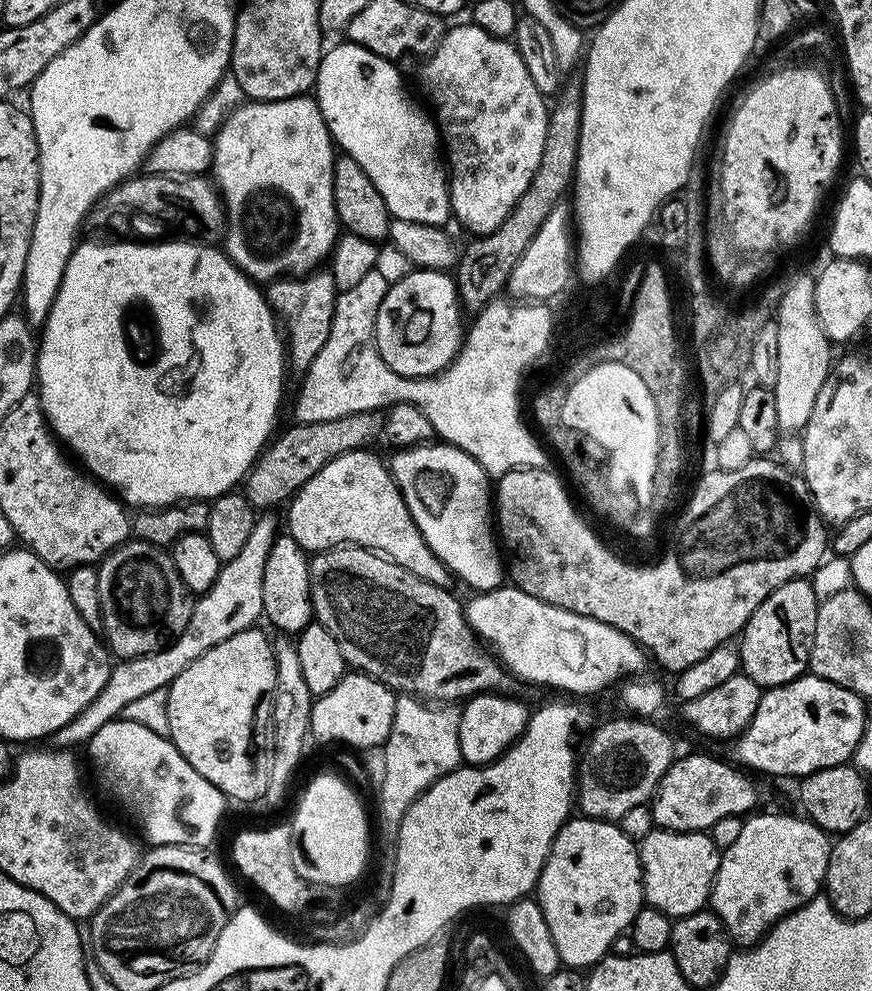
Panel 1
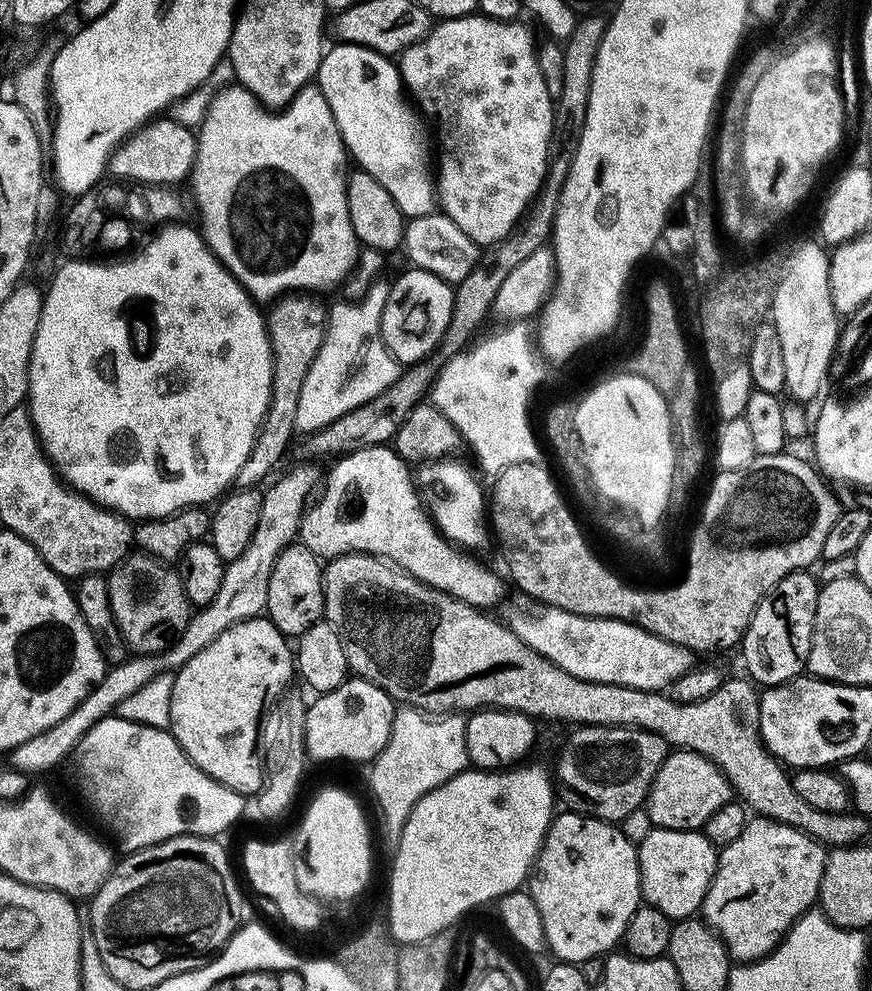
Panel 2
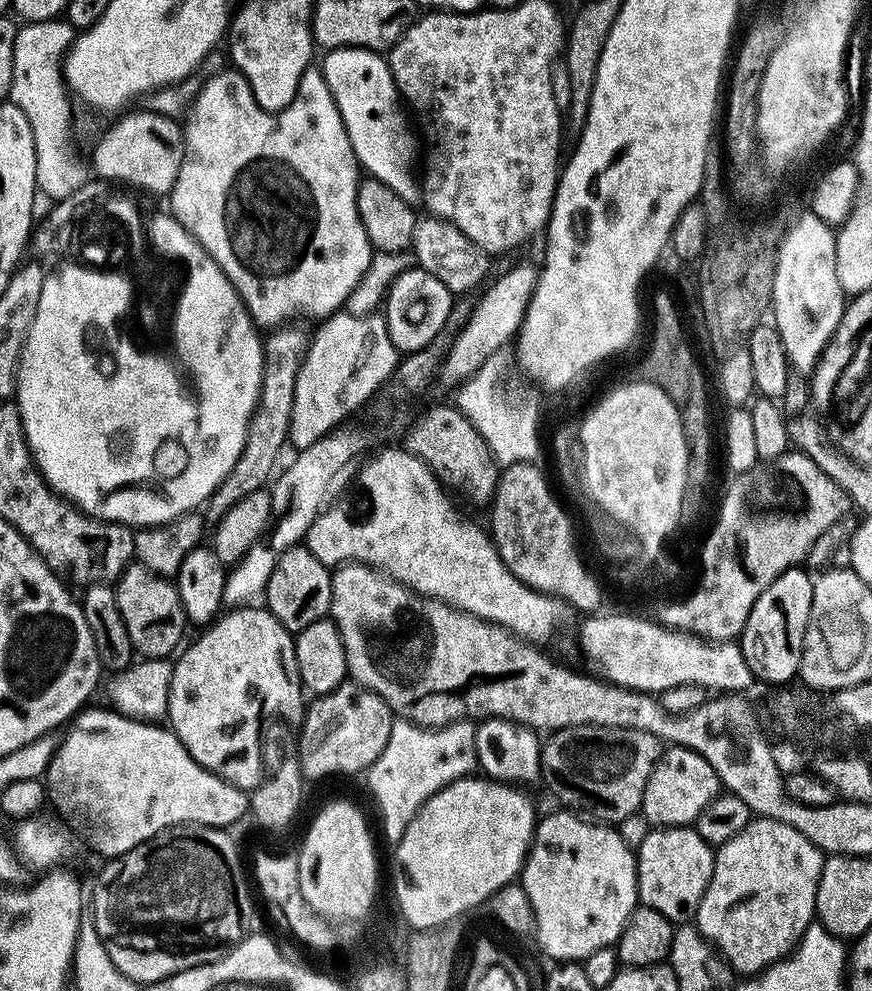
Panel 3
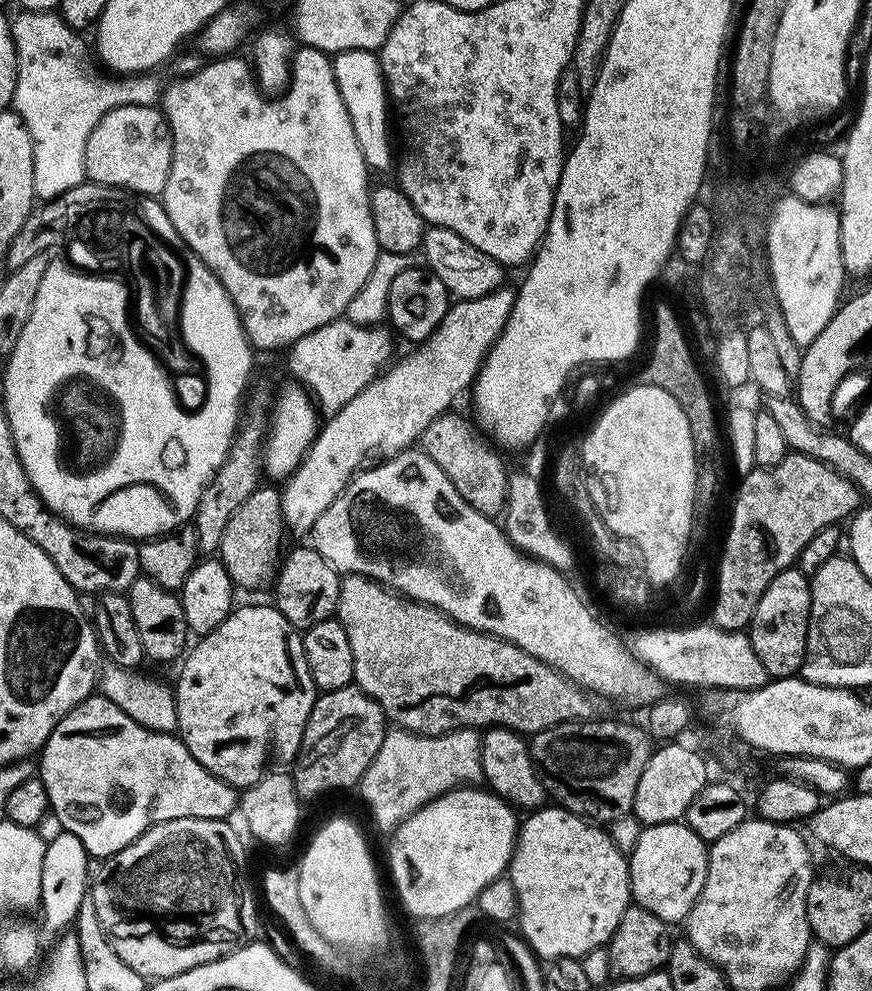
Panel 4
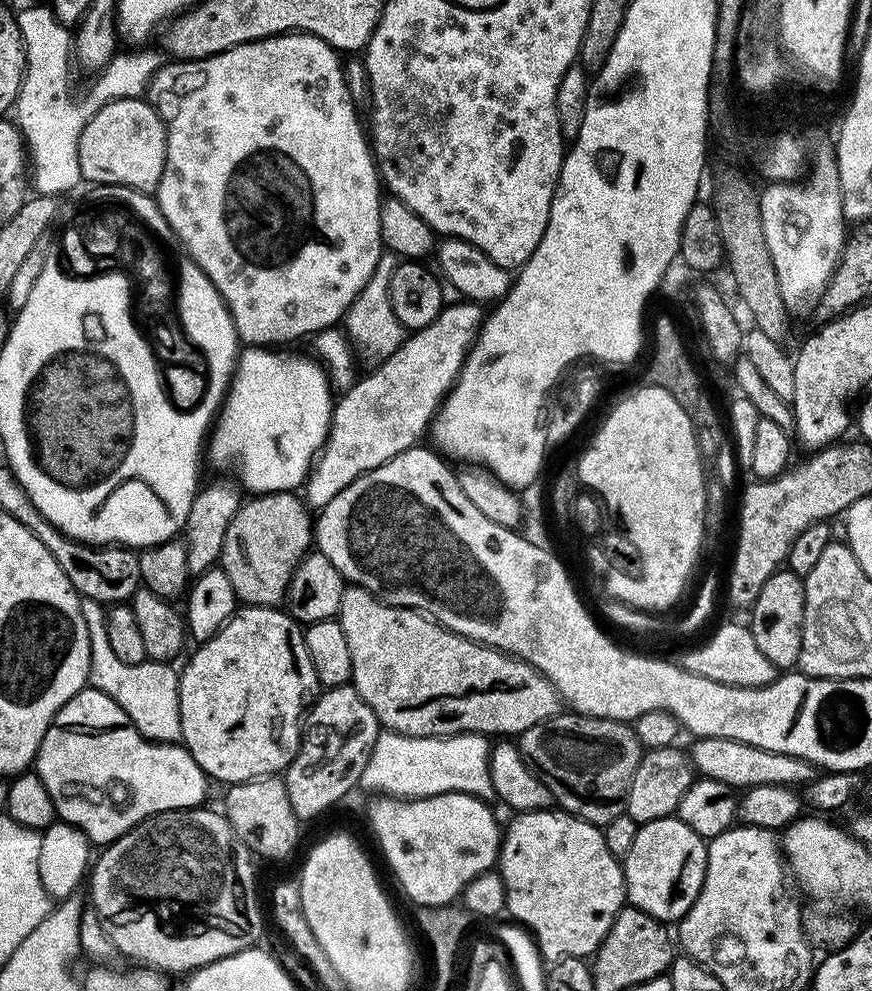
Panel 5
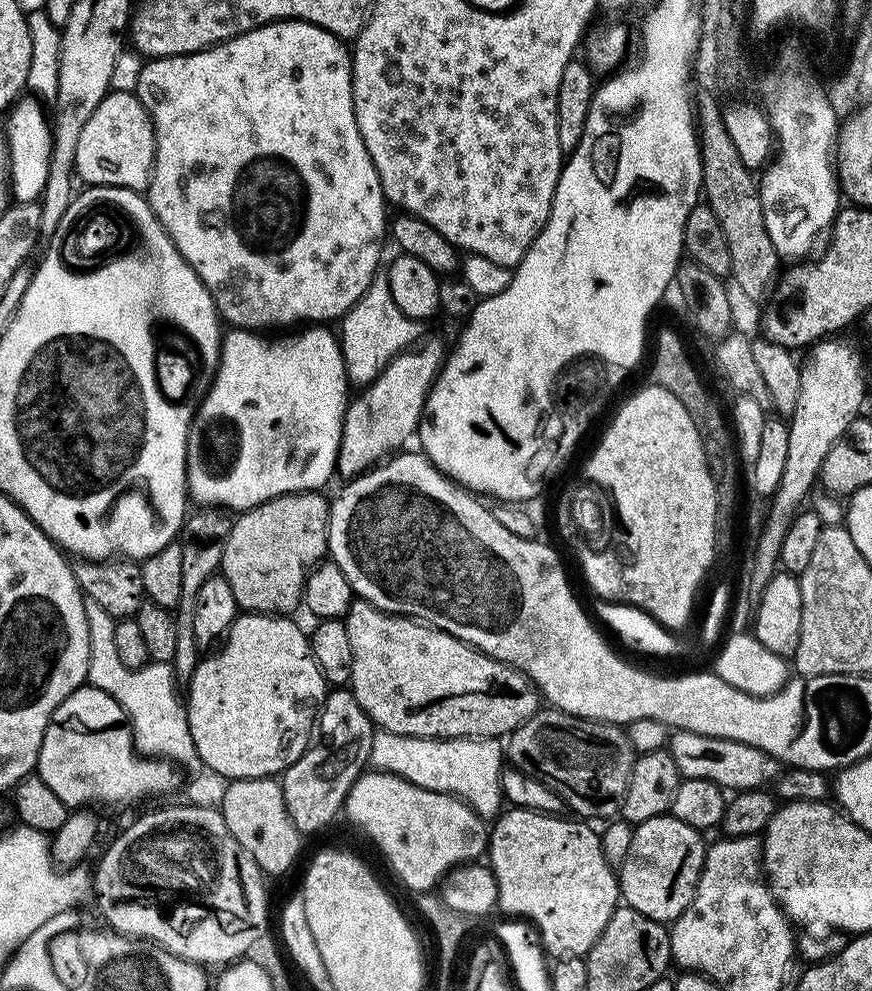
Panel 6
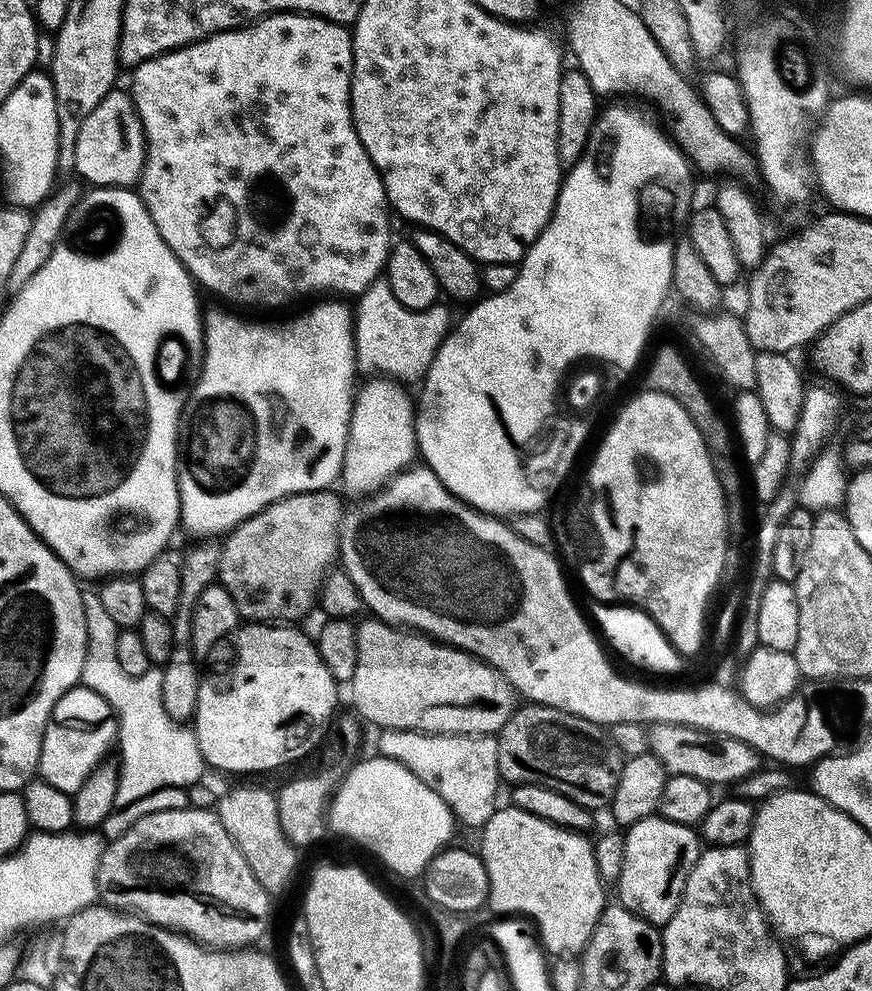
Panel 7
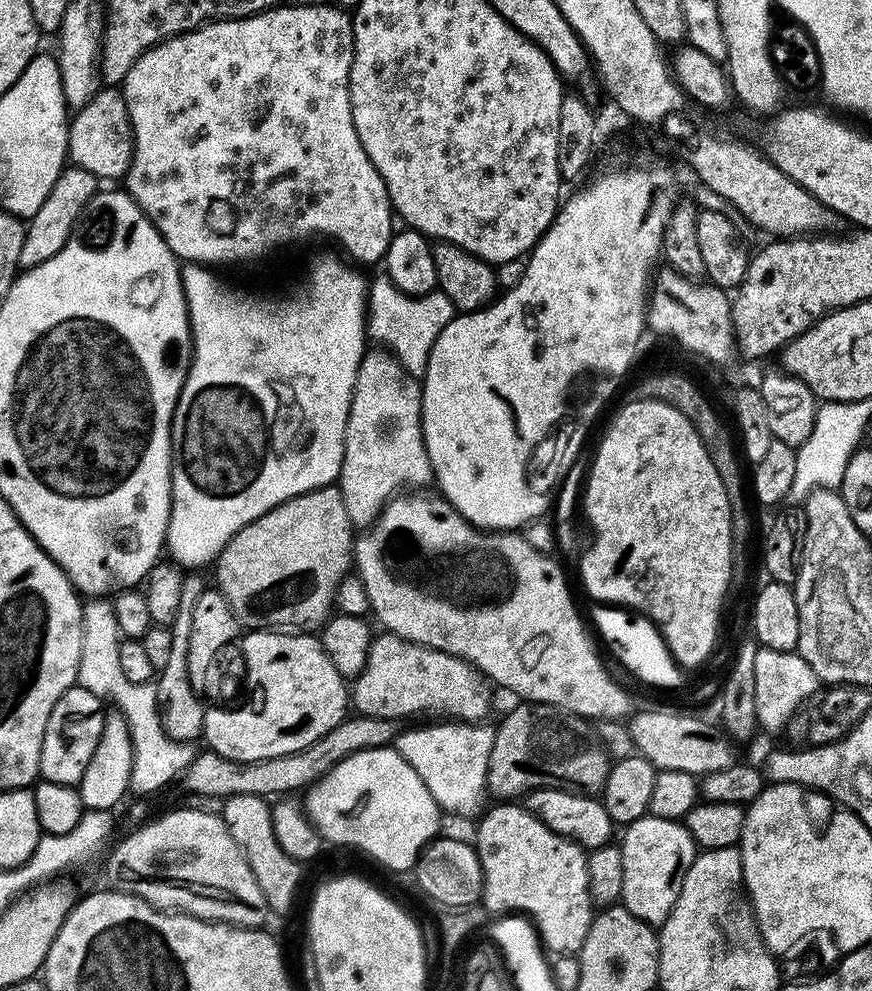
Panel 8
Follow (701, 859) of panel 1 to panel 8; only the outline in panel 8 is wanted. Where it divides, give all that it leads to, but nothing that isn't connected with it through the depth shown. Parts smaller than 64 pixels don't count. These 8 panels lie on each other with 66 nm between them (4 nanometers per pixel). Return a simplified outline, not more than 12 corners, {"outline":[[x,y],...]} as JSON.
{"outline":[[683,823],[627,825],[620,900],[664,924],[698,854]]}

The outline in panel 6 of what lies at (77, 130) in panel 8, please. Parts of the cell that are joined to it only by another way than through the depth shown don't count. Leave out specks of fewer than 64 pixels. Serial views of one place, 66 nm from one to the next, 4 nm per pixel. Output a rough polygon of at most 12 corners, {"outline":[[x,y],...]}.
{"outline":[[120,53],[112,91],[79,135],[85,185],[143,193],[156,129],[135,93],[143,65]]}

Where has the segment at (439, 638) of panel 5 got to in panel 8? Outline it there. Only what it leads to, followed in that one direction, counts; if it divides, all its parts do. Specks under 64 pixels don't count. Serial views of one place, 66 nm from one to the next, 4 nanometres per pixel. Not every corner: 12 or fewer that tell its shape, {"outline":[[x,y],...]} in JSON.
{"outline":[[380,634],[350,688],[361,716],[484,722],[465,660]]}

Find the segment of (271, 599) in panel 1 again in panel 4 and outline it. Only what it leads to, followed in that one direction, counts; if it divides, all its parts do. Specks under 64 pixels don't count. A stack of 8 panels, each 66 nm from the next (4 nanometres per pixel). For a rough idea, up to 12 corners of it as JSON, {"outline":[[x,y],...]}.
{"outline":[[311,546],[283,557],[274,607],[301,630],[336,616],[341,573]]}

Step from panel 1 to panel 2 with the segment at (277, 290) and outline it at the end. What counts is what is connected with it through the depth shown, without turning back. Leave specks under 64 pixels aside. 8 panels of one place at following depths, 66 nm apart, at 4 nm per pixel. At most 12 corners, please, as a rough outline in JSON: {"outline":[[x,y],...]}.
{"outline":[[285,292],[267,309],[270,402],[237,489],[260,486],[297,435],[302,382],[329,305]]}

